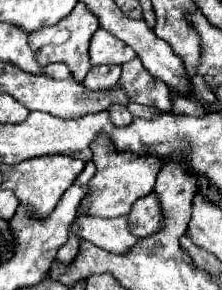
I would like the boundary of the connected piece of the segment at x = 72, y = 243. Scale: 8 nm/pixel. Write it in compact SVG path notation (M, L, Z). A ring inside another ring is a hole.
M69 235L69 241L59 249L59 253L57 253L57 261L59 263L71 263L73 259L75 259L75 255L77 255L77 249L79 249L79 237L77 235Z

